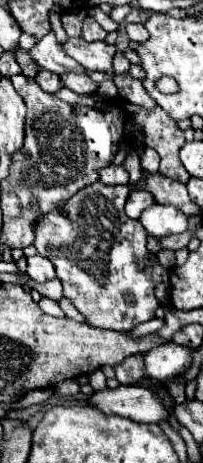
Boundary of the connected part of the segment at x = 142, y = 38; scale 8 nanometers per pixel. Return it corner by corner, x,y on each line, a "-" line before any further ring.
130,24
130,26
126,26
126,32
128,32
130,40
134,40
134,42
138,42
138,44
148,42
148,38
150,38
148,30
146,30
142,24

